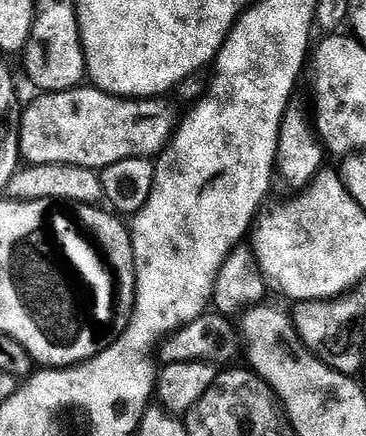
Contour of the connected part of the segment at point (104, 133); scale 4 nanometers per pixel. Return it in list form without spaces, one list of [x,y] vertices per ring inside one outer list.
[[[81,86],[71,88],[65,92],[45,92],[37,95],[37,100],[32,105],[23,109],[20,118],[20,155],[28,164],[69,164],[70,166],[82,166],[93,170],[101,170],[113,166],[122,159],[142,159],[144,157],[156,158],[168,146],[169,140],[174,133],[174,121],[172,122],[172,108],[164,98],[125,98],[122,96],[111,96],[109,92],[95,86]]]

